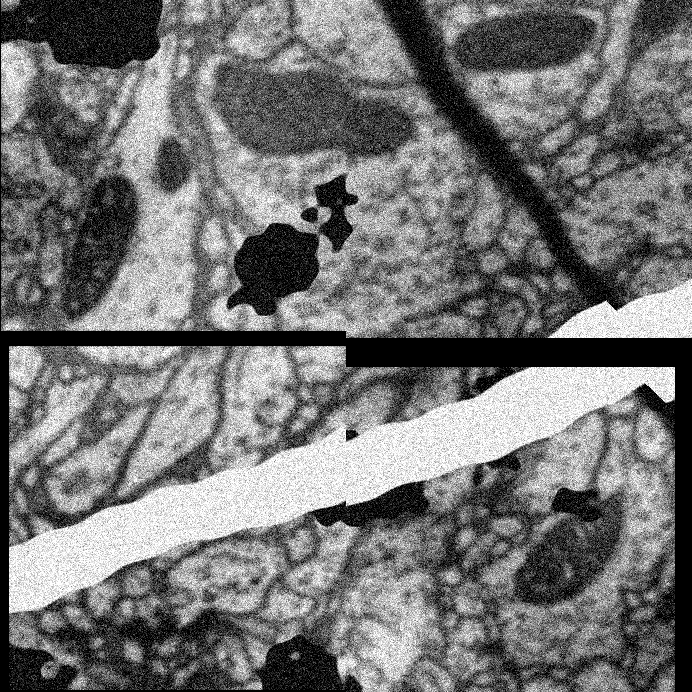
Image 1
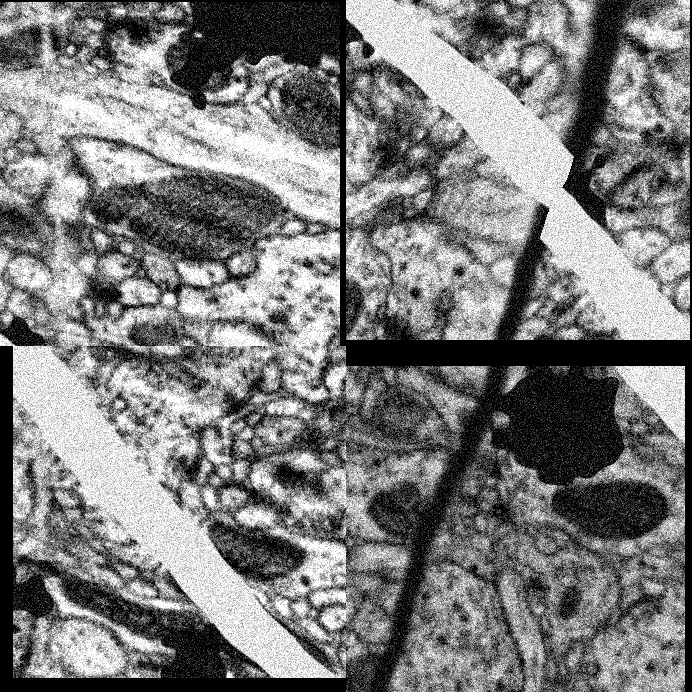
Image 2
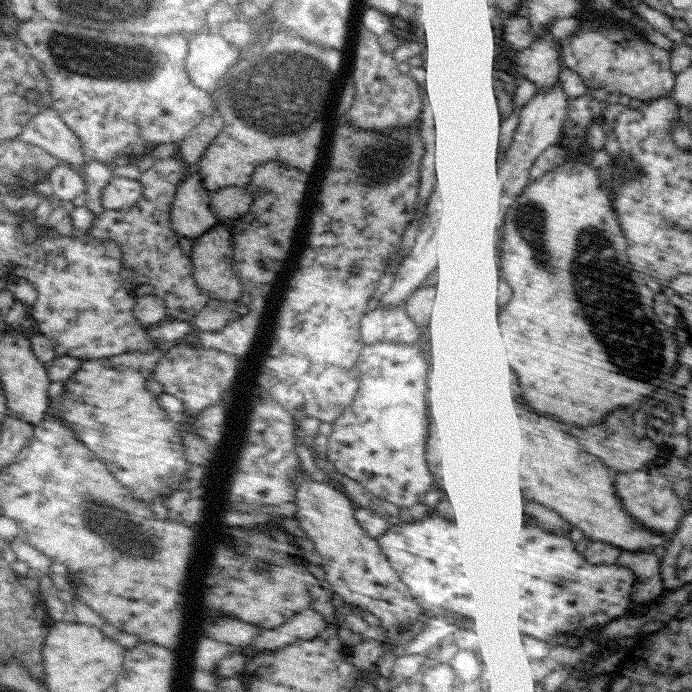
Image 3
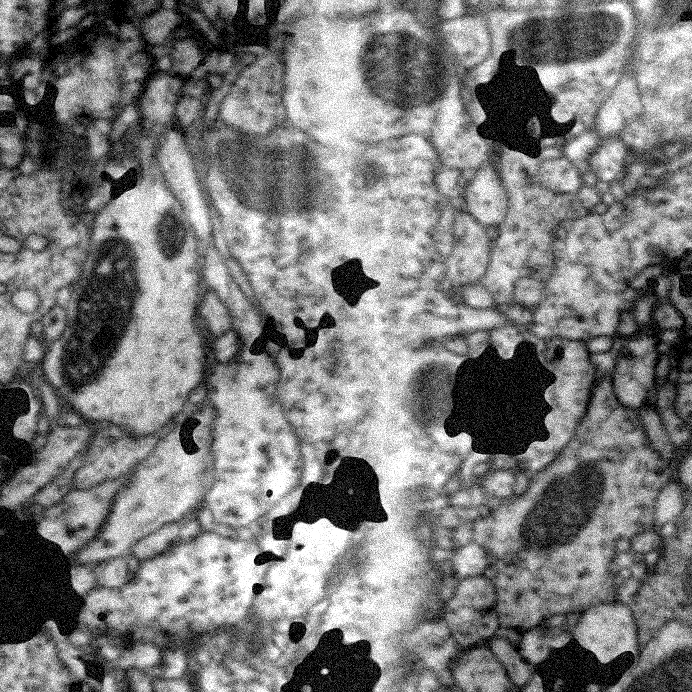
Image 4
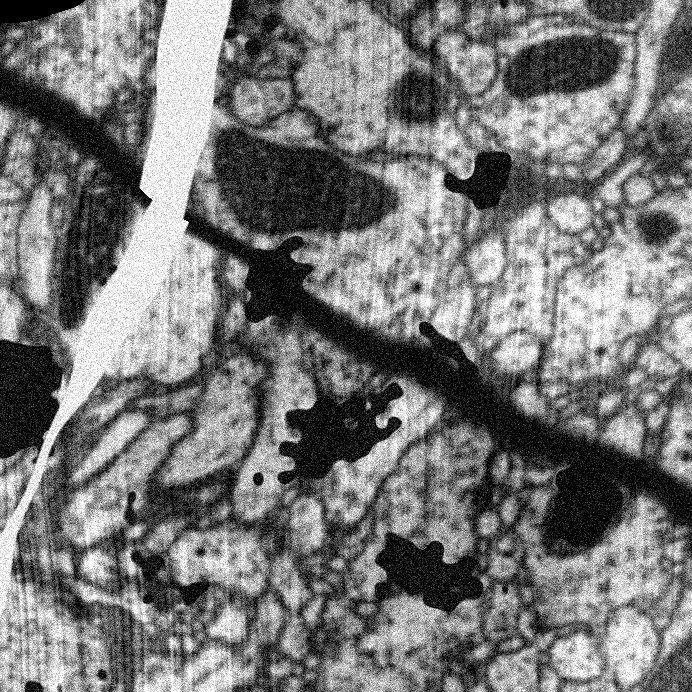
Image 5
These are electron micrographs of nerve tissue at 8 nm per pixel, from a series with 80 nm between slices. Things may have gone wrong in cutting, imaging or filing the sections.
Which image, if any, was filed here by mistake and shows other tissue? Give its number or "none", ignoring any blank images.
2

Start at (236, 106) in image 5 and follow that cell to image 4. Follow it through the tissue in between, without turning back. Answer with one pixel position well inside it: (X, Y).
(254, 107)

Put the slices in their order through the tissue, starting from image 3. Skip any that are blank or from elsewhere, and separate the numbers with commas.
3, 4, 1, 5

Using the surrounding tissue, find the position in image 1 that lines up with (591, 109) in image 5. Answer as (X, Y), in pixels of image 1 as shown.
(551, 82)

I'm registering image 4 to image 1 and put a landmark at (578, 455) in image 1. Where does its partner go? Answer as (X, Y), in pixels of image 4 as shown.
(559, 405)

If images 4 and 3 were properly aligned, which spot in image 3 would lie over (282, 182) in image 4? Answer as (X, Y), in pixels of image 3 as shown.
(359, 164)

